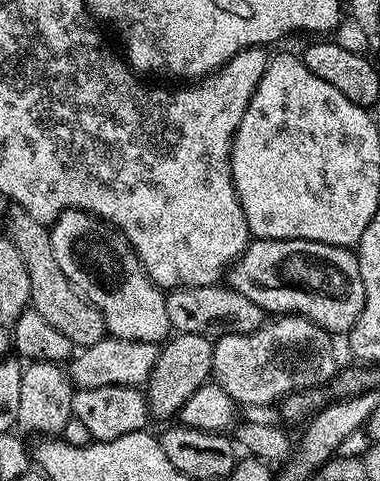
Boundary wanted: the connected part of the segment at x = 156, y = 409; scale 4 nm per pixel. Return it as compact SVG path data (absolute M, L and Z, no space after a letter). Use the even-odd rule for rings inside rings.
M176 333L157 352L154 367L144 385L149 414L153 418L164 419L179 414L181 407L198 391L198 387L209 384L212 377L213 338L197 333Z

